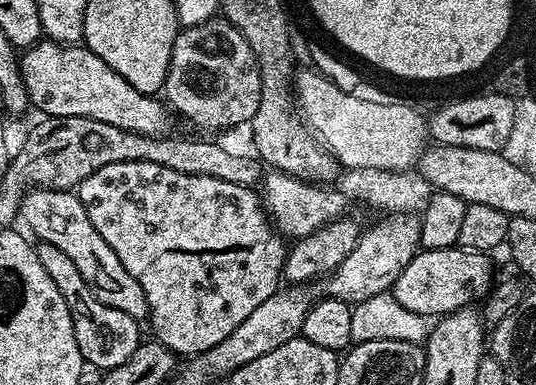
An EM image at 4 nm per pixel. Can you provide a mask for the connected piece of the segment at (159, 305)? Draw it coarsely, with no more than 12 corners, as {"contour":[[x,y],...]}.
{"contour":[[153,162],[78,193],[155,341],[222,344],[281,289],[253,187]]}

